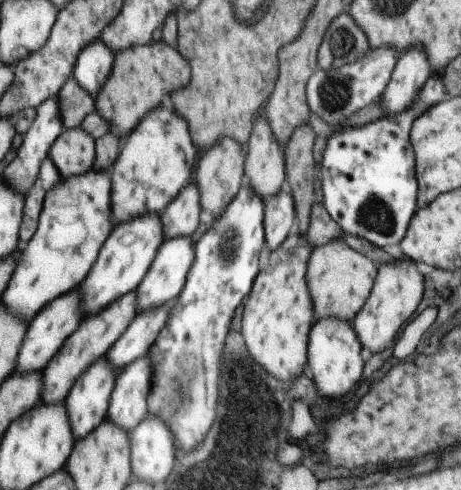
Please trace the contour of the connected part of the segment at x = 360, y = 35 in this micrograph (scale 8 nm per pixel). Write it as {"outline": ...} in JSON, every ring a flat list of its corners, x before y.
{"outline":[[348,12,337,15,327,28,320,43,319,64,321,70,344,67,365,56,370,45,368,36]]}

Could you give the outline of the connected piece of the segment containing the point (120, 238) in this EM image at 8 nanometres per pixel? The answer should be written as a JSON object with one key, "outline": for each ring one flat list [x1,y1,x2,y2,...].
{"outline":[[151,212,141,220,129,220,127,224,119,224,113,228,113,236,109,236,109,244,101,248,101,260,93,264,93,272,85,276,85,284,81,284,79,292,85,296,85,316,99,312,101,308,116,302,123,295,135,291,141,279,147,274,152,260,163,242,163,230,159,228,157,214]]}

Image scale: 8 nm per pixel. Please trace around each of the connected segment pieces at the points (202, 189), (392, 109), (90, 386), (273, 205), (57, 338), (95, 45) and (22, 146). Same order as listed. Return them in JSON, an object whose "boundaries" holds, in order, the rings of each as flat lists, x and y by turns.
{"boundaries":[[[229,136,225,140,220,140,217,148,209,148,209,152,202,154,193,176,192,182,199,192,201,210,212,214,214,219,219,218,221,212,234,199,233,196,236,196,235,192,239,192,239,188,243,185,244,145,233,142]],[[413,44,400,52,388,86,380,96,386,115,399,114,413,106,419,88,431,77,431,66,427,60,428,53,423,44]],[[101,356,97,364,93,364,93,368,73,384,73,392,69,392,65,405,69,406,69,420,73,420,76,440,91,434,105,420,115,380,112,366,105,356]],[[288,184,281,188,281,192,277,192,277,196,269,196,265,202,265,236,268,237,269,250,272,251,295,227,295,208]],[[69,292,69,296,61,296,61,300,53,300,41,316,35,316,29,322,29,340,25,340,25,348,21,348,21,360,17,360,17,374,23,372,39,372,59,350,61,342,77,328,79,310,77,310,77,292]],[[100,39,95,40,80,51,76,59,75,70,72,72,79,88,85,90,91,98,94,98,107,80,112,66,114,54,107,44]],[[54,95,44,100,39,107,35,107,35,117,29,128,19,138,17,138,15,157,7,166,2,167,1,177,7,180,17,193,25,195,27,190,36,182,36,176,39,174,40,163,48,156,52,144,64,130,64,120,60,112,60,98]]]}

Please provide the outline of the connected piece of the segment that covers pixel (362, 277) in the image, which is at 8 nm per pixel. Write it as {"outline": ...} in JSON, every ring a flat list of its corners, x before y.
{"outline":[[337,238,316,247,308,260,306,280,315,302,317,320,331,316,350,322,367,302,375,278,375,266,371,259,349,248,344,240]]}

